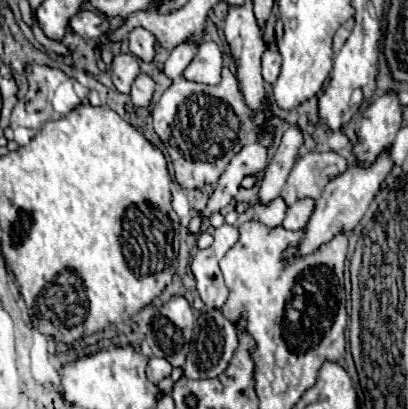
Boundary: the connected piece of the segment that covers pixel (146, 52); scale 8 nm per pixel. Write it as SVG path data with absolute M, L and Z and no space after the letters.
M135 27L135 29L129 33L129 51L131 51L135 57L139 57L139 59L143 59L143 61L151 61L153 55L155 55L153 47L155 47L155 37L153 37L147 29Z

